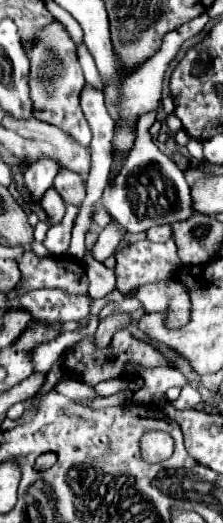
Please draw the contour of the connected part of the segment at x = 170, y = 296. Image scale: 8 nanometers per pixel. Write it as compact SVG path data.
M175 279L141 285L139 289L135 289L135 295L131 293L125 297L139 299L147 313L167 311L165 325L169 329L183 327L191 315L191 299L189 299L185 287Z

